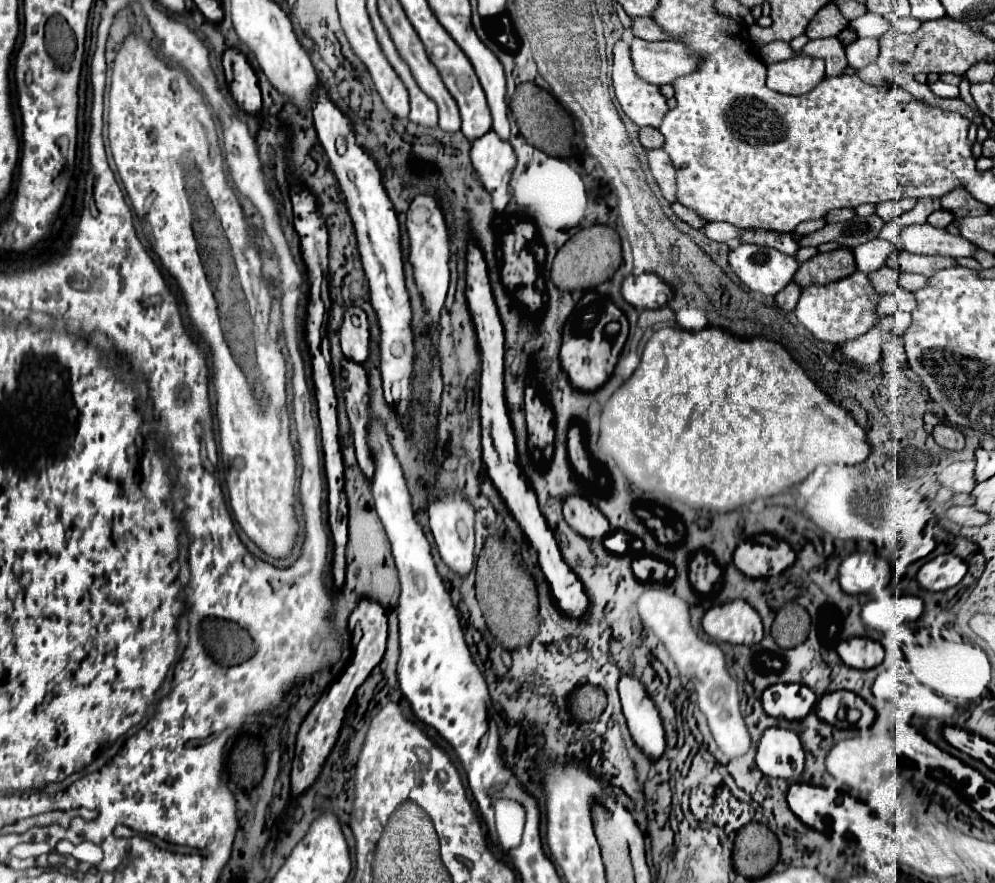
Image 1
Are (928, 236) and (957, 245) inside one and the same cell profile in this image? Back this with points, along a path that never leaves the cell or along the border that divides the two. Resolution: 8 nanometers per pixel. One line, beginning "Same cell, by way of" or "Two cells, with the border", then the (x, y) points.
Same cell, by way of (946, 239)

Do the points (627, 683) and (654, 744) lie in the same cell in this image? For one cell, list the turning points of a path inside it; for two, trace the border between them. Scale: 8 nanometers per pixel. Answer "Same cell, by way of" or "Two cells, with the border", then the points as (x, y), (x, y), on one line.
Same cell, by way of (635, 714)

